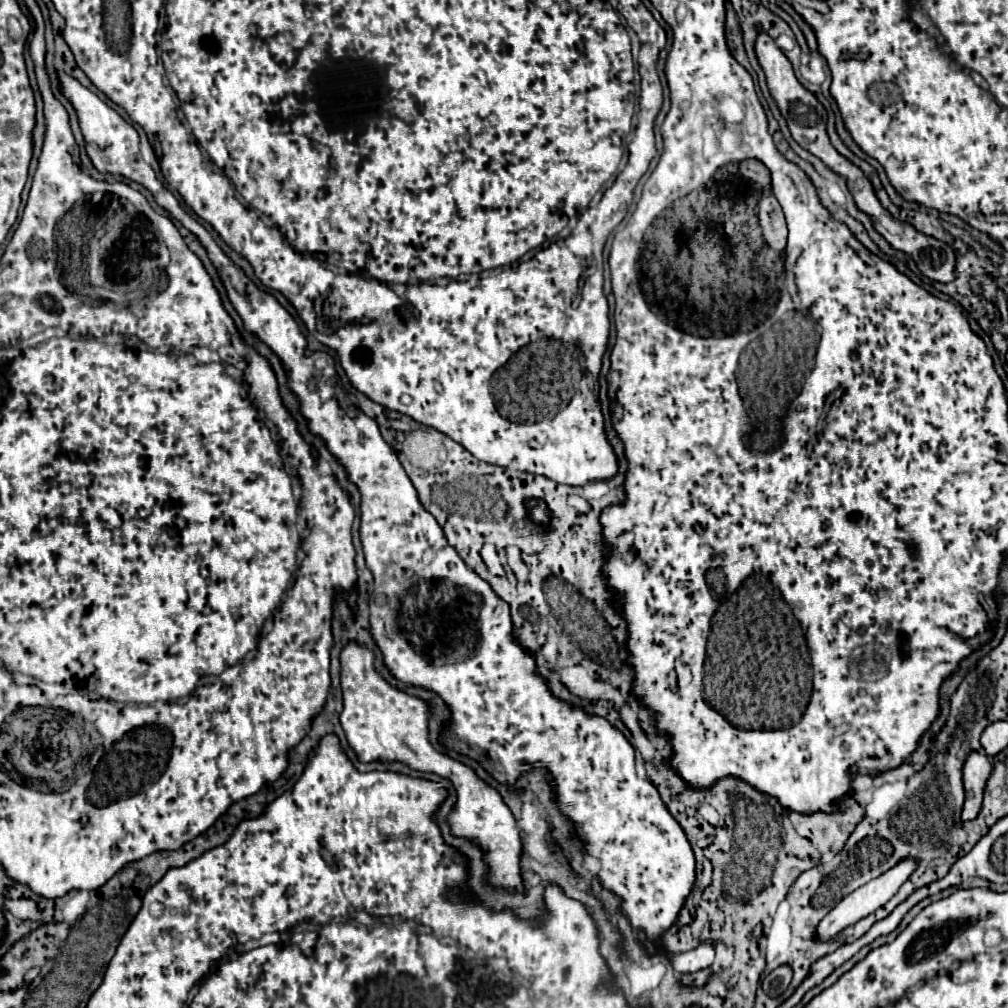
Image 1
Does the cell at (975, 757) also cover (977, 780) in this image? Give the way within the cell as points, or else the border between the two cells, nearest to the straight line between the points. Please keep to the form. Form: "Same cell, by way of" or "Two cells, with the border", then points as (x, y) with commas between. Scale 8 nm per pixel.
Same cell, by way of (978, 769)

